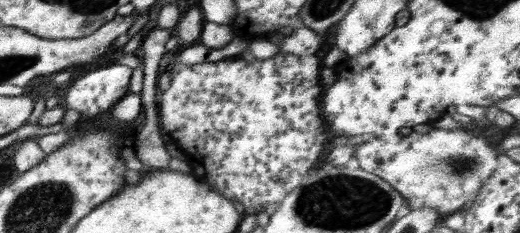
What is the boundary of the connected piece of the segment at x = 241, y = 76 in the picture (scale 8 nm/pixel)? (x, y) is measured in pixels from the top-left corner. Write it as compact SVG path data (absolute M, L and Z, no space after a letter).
M279 52L273 57L260 60L255 58L253 62L247 63L243 58L225 58L217 62L203 62L203 64L193 64L193 66L183 66L176 64L176 70L171 74L170 87L163 91L159 106L160 130L170 136L171 140L183 152L187 164L191 168L191 175L199 180L203 180L210 190L223 195L225 199L231 201L236 199L249 215L265 212L269 203L280 204L293 190L297 189L299 183L307 177L307 173L313 170L313 164L319 160L327 142L327 125L321 113L321 96L325 86L321 82L321 69L323 63L315 54L309 56L299 56L297 54L287 54Z

